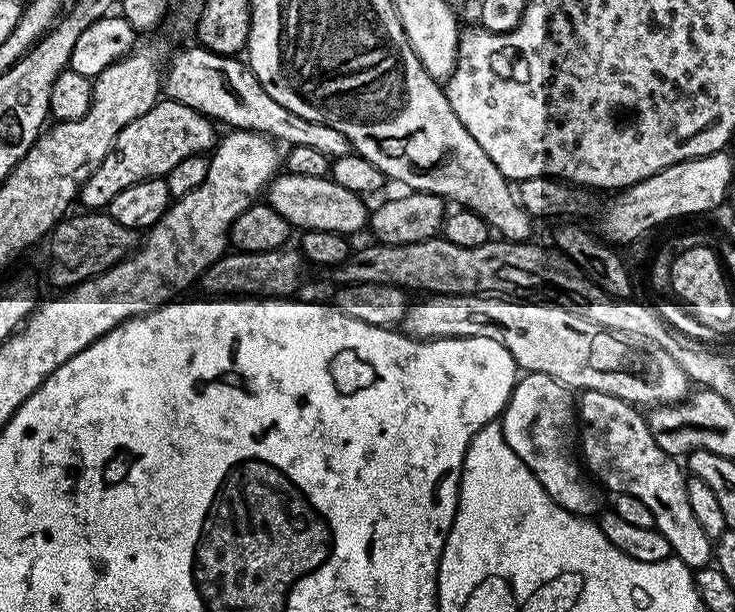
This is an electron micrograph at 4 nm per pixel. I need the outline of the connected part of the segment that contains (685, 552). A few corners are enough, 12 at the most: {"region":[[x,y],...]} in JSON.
{"region":[[584,392],[578,448],[654,514],[675,559],[714,560],[677,457],[622,398]]}

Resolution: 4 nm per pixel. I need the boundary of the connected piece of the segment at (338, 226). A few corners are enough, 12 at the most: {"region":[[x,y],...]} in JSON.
{"region":[[285,171],[266,202],[304,232],[365,231],[361,193]]}

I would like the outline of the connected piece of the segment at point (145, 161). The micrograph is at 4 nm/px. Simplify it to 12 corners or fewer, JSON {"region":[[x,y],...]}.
{"region":[[167,98],[123,128],[79,203],[107,209],[126,186],[211,153],[211,119]]}

